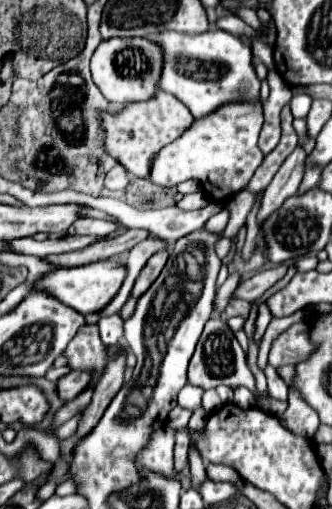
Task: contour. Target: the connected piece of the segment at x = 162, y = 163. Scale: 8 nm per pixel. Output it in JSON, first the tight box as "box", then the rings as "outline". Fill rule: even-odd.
{"box":[148,101,264,201],"outline":[[[236,101],[218,107],[216,111],[194,119],[176,141],[162,147],[152,161],[148,179],[160,187],[174,187],[186,179],[206,183],[206,191],[214,201],[232,197],[244,189],[262,163],[264,155],[258,147],[258,135],[264,123],[262,101]]]}

